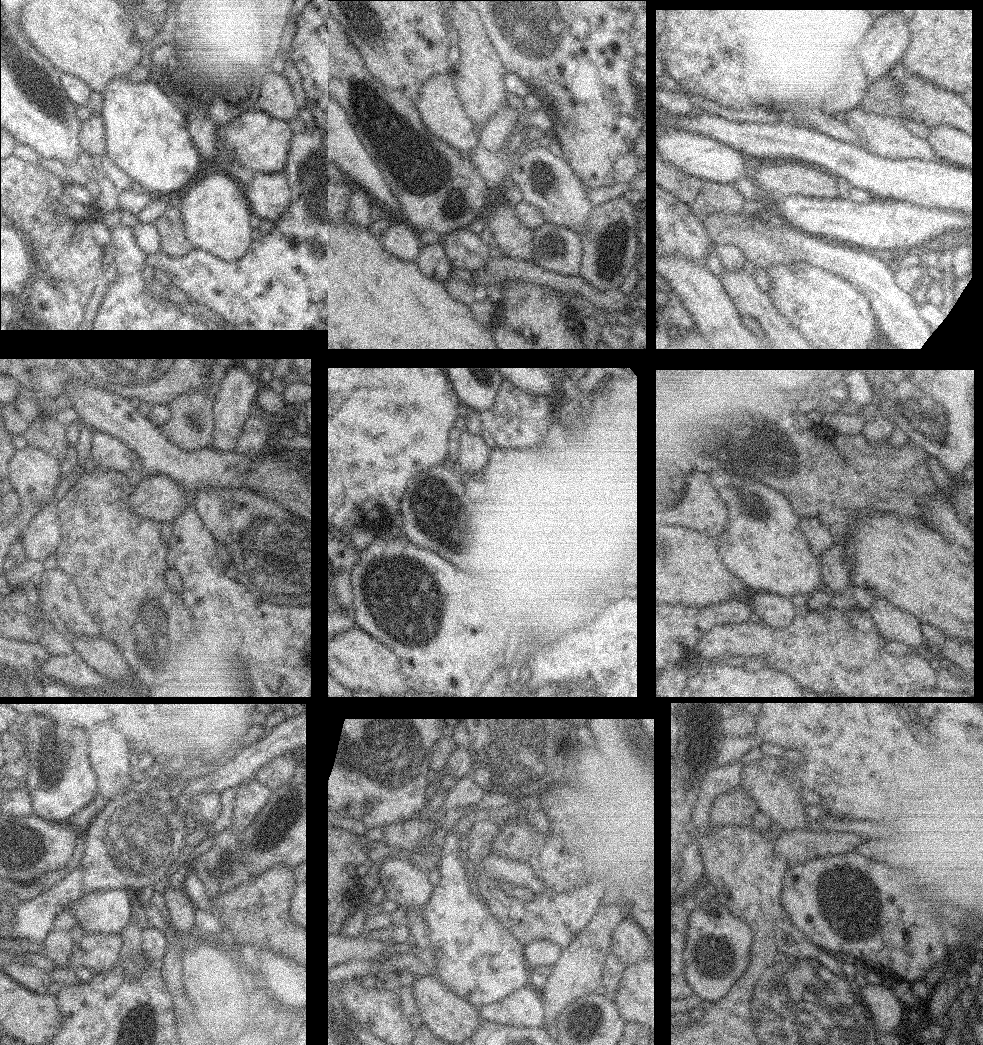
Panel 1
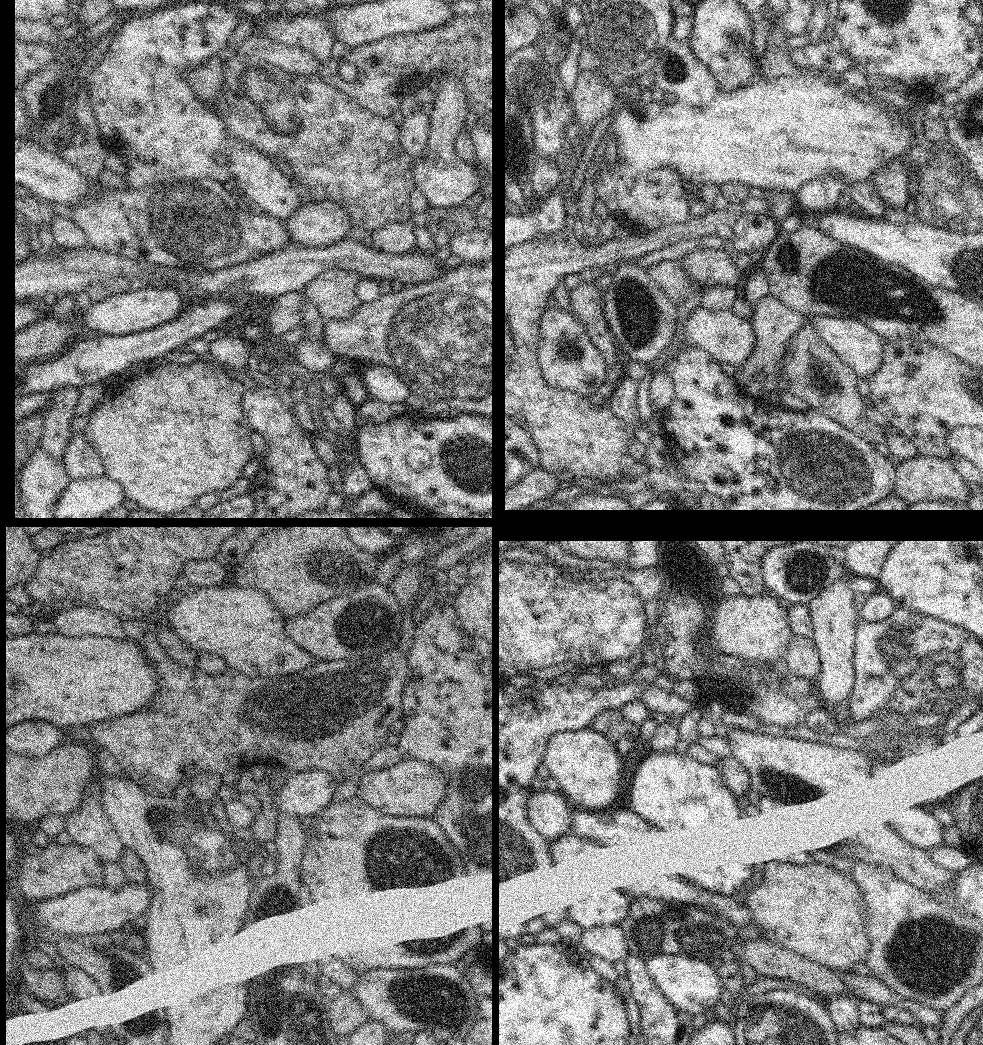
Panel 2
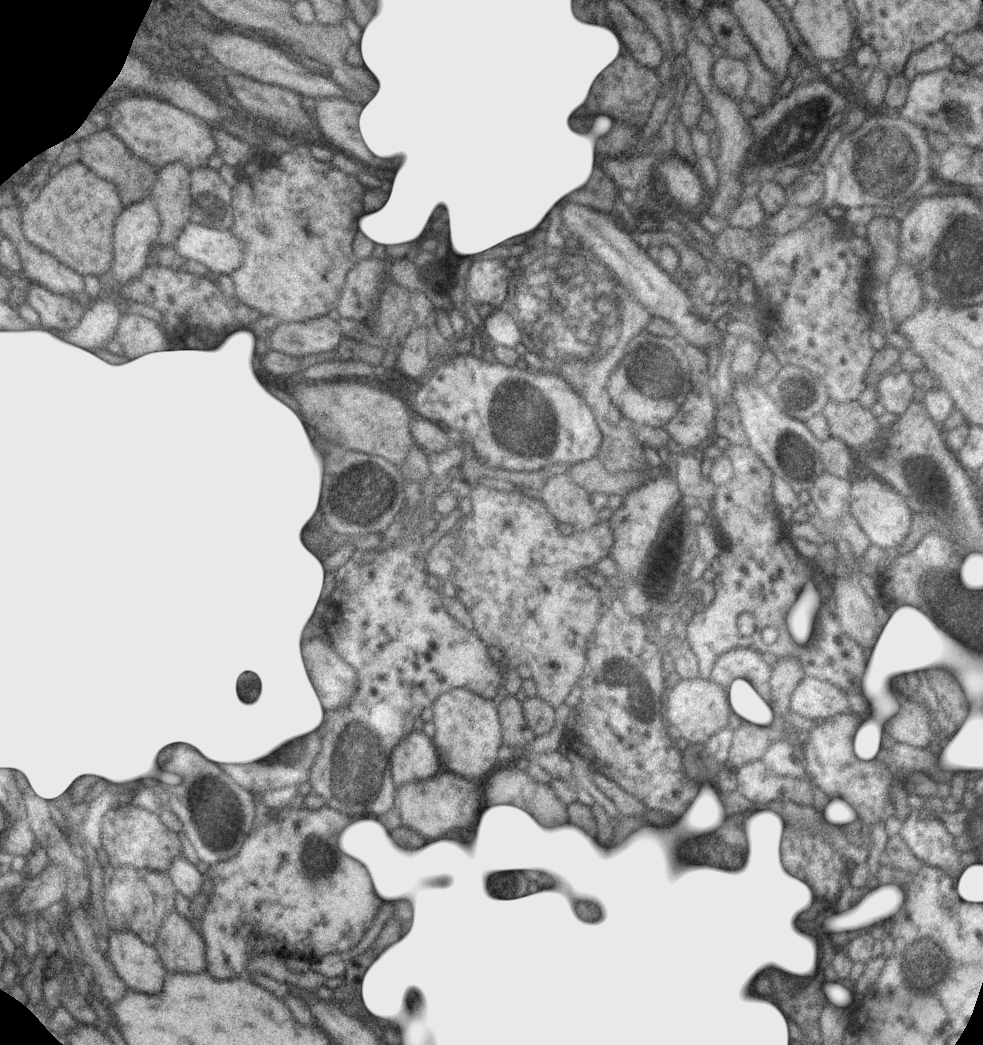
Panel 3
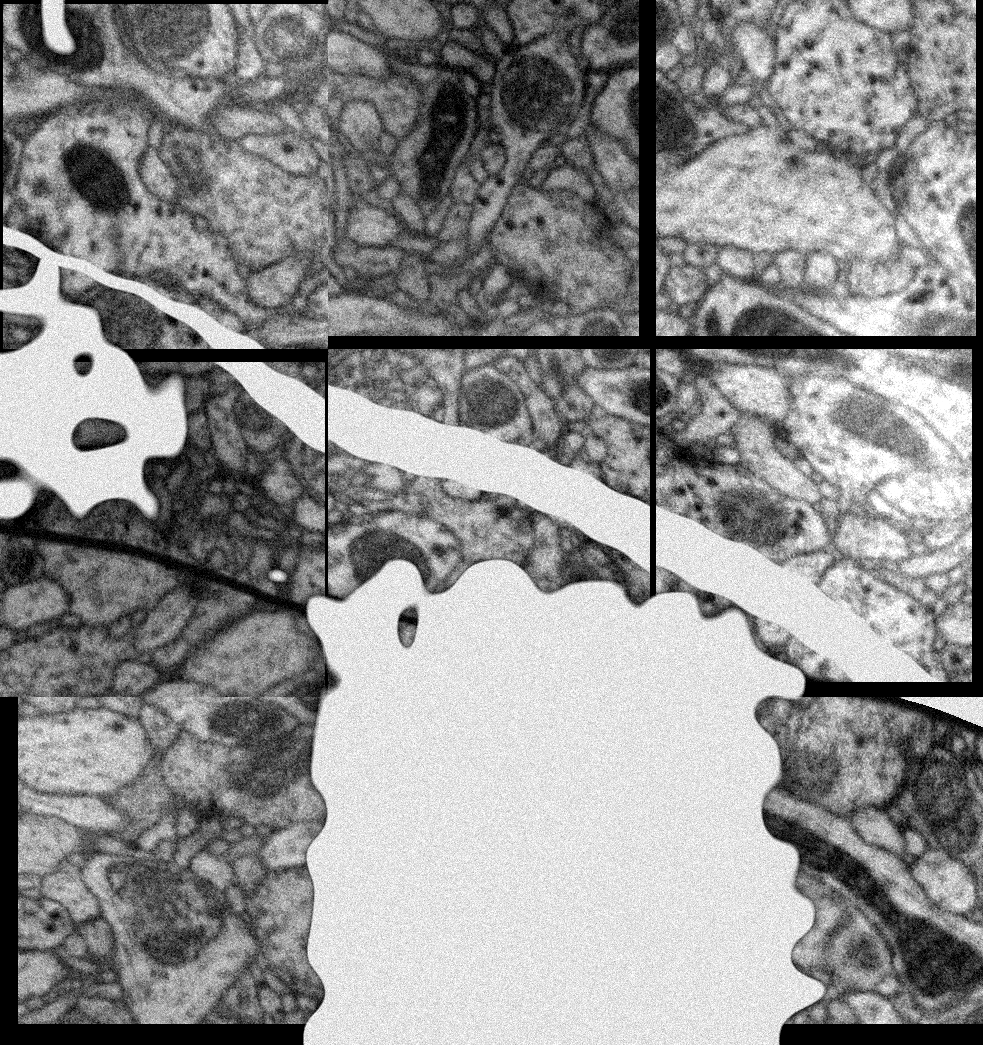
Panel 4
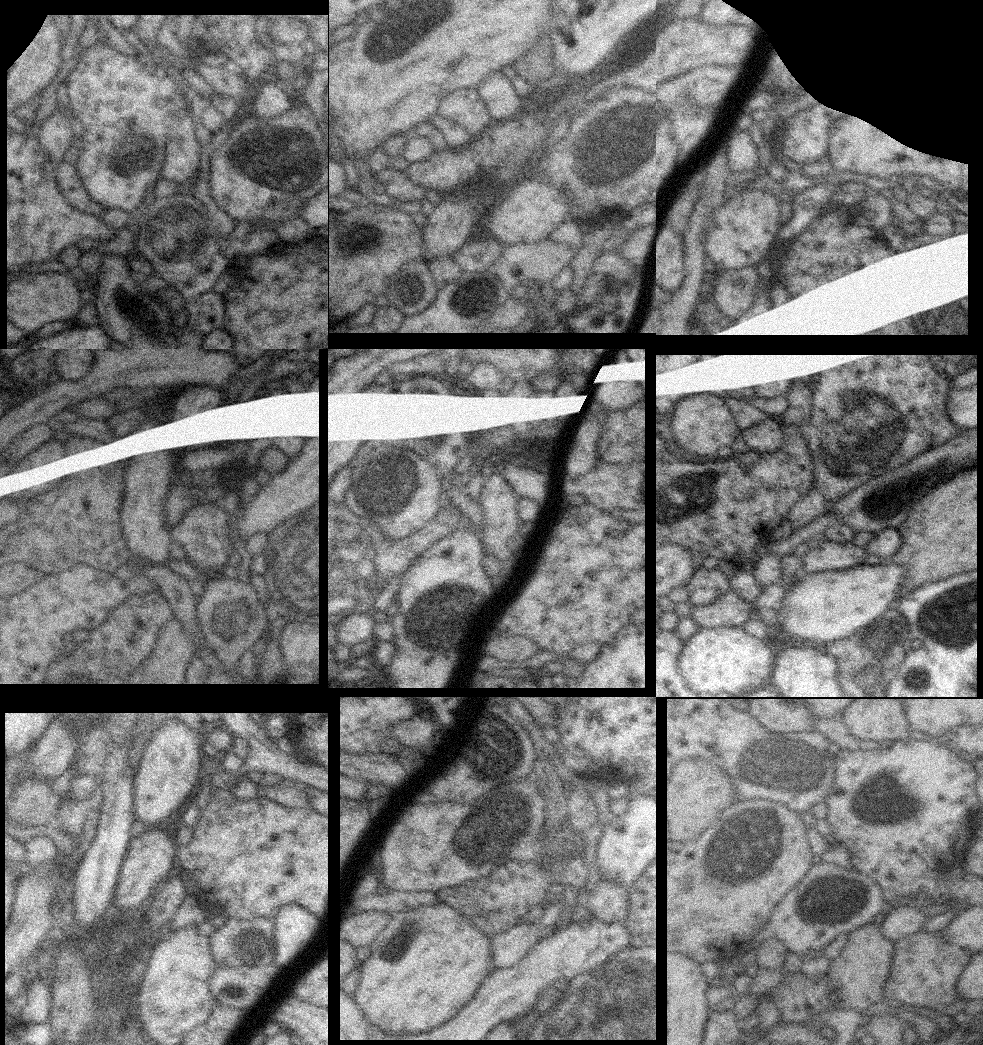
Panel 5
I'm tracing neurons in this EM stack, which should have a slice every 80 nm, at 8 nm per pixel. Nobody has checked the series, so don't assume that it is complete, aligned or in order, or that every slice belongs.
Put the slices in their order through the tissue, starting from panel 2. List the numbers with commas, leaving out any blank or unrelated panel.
2, 1, 4, 3, 5

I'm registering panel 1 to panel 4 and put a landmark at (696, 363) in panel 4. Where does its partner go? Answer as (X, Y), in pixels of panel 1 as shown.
(487, 175)

